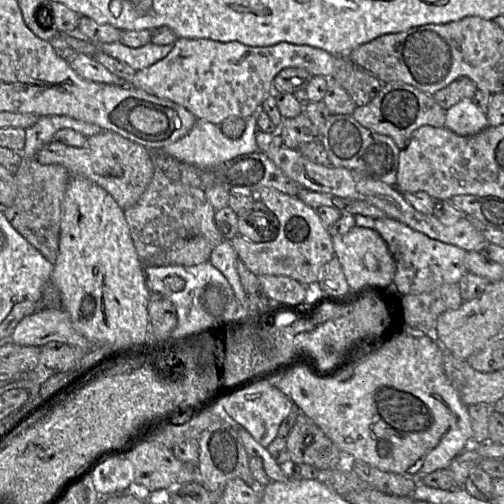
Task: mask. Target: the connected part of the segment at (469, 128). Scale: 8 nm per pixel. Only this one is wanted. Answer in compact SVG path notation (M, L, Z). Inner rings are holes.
M463 99L446 110L445 127L458 135L470 136L488 127L488 121L472 99Z

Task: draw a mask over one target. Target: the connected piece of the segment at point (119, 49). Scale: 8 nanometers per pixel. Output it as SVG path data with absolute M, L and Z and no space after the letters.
M120 42L94 44L99 51L126 63L136 71L150 67L163 59L173 48L173 44L156 45L151 42L138 48L128 47Z

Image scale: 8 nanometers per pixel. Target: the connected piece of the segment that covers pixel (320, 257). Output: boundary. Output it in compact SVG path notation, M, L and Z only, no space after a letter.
M263 187L257 195L277 217L279 231L277 237L269 242L252 242L241 235L230 239L238 258L253 274L287 276L304 286L316 283L322 268L335 256L332 236L328 233L316 210L306 205L297 196L290 196L274 188Z

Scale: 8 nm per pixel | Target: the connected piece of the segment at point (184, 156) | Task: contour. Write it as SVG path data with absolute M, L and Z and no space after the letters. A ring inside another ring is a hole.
M260 105L260 107L246 119L246 127L240 138L230 139L222 133L219 125L198 119L195 126L187 135L165 146L162 150L181 162L197 166L201 169L212 168L240 155L256 152L259 150L255 138L258 130L257 118L262 110Z

